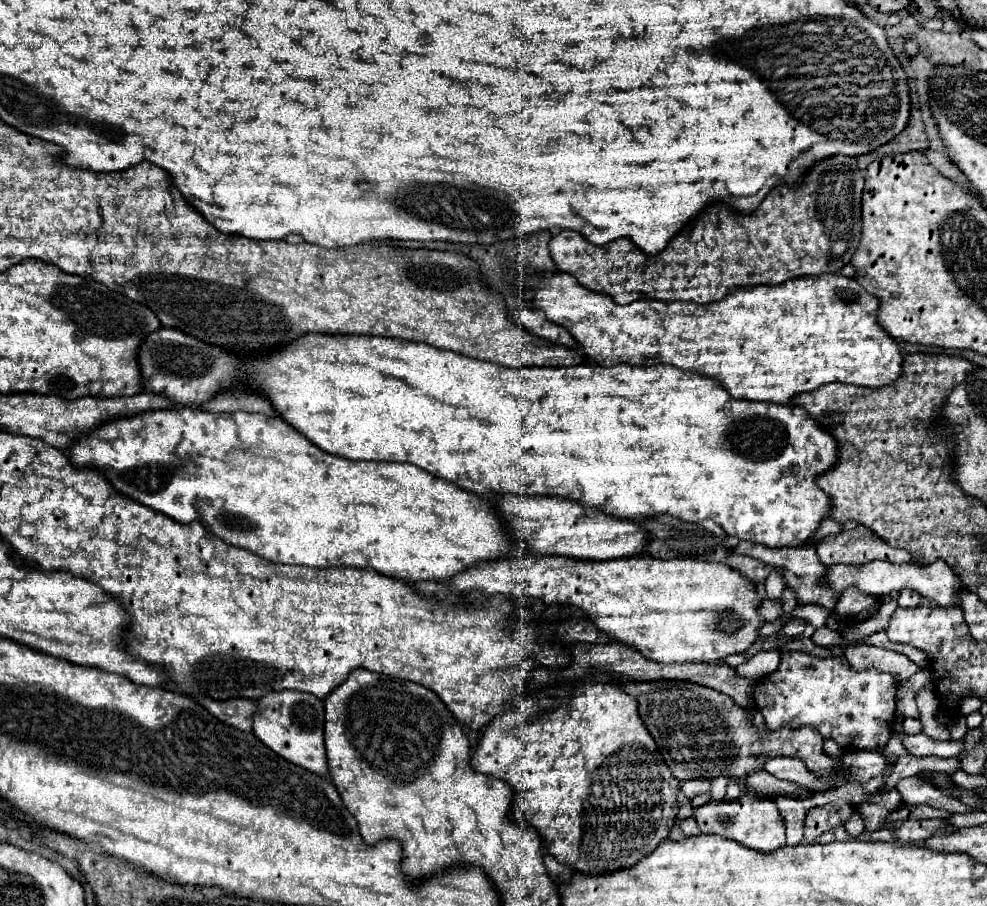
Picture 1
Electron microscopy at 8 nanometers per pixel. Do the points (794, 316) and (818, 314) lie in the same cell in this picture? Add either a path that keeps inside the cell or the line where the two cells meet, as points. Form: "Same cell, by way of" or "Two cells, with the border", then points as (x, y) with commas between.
Same cell, by way of (811, 329)

